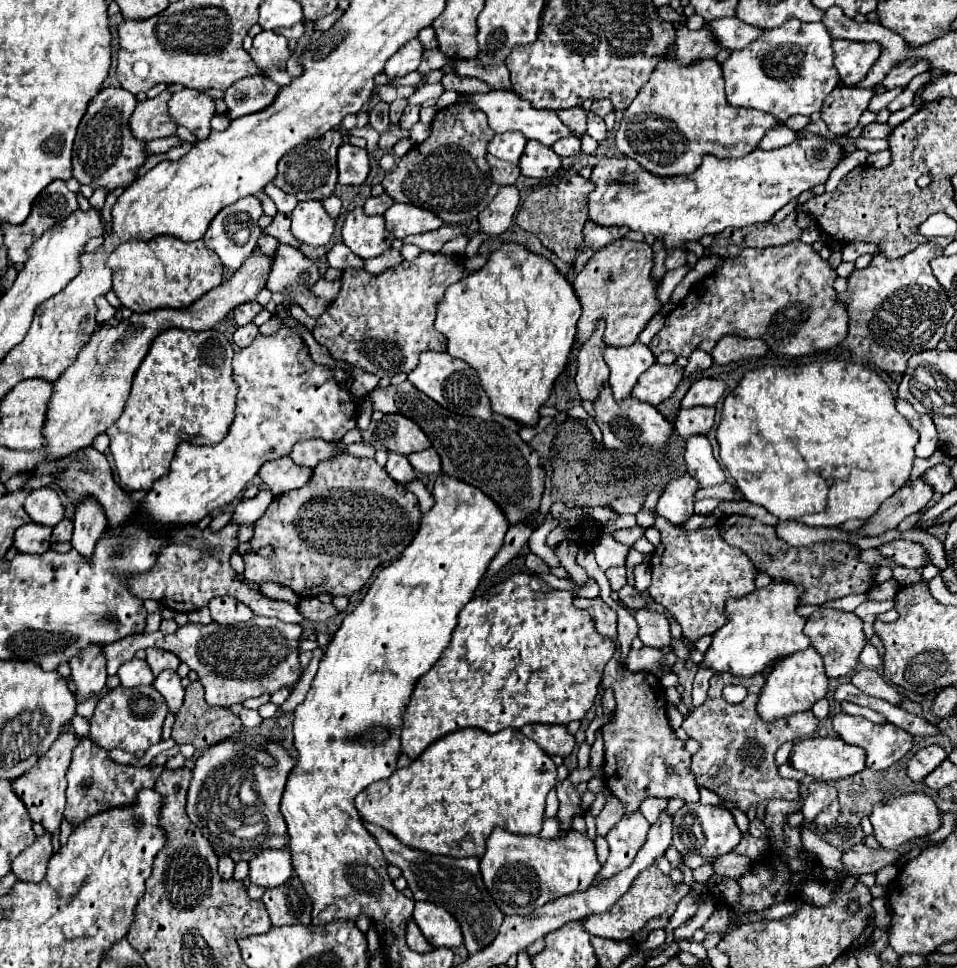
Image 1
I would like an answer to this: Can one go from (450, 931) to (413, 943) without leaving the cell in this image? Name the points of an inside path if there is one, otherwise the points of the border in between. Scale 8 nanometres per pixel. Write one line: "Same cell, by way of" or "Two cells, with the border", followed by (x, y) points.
Two cells, with the border (411, 919), (414, 919), (414, 922), (416, 922), (421, 933), (426, 937), (426, 940), (433, 946), (433, 949)

